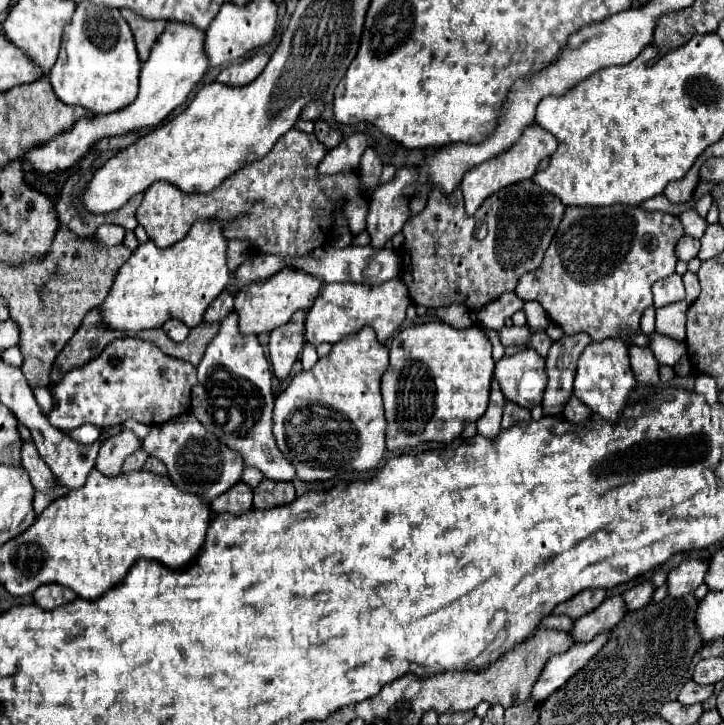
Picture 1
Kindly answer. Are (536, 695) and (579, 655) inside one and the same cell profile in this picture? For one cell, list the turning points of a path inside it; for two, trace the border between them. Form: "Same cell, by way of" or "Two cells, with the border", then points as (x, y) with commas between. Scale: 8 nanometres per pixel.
Same cell, by way of (547, 687), (566, 661)

